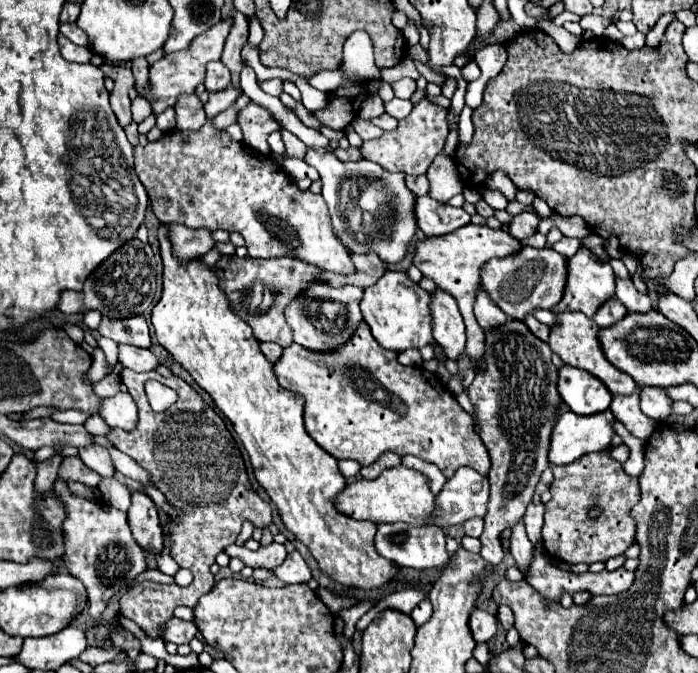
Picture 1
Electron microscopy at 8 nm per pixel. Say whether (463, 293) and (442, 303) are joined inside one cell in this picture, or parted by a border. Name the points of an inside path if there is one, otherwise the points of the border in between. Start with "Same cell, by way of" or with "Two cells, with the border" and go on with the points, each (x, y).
Two cells, with the border (437, 288), (447, 291), (456, 299), (465, 325), (465, 336), (467, 337), (465, 353), (456, 363)

